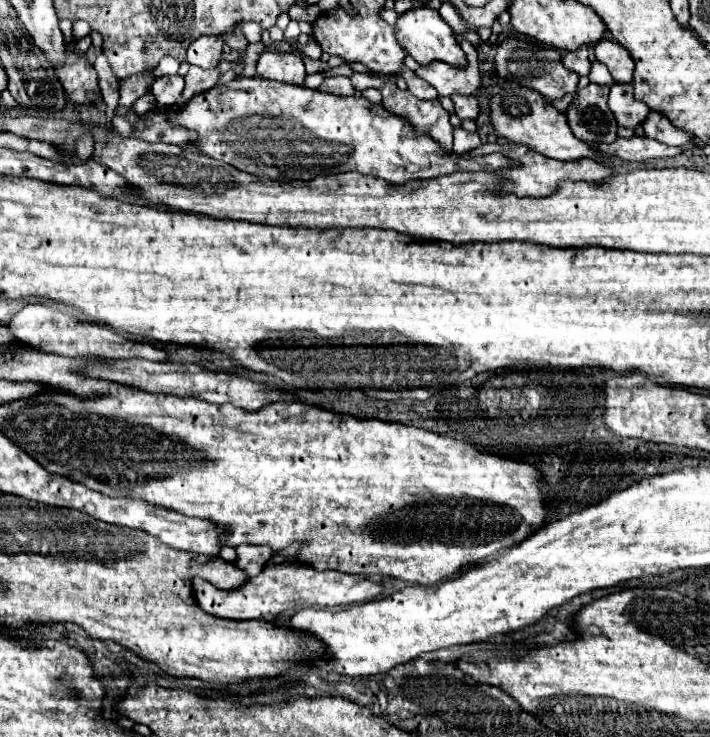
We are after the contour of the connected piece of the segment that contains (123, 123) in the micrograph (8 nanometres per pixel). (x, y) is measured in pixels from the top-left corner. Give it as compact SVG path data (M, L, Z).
M115 116L112 120L113 129L122 137L130 136L132 132L131 124L124 116Z

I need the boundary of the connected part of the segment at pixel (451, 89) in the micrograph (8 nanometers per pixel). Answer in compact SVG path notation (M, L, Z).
M467 40L460 41L460 46L467 57L465 67L449 67L449 63L429 63L429 67L419 67L415 71L417 77L433 85L439 95L445 97L451 97L453 93L475 95L475 91L481 87L477 51Z

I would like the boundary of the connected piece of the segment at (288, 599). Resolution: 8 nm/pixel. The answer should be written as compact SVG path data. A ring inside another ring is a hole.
M273 559L263 567L257 577L249 577L241 587L233 591L217 589L209 581L195 577L193 579L193 597L195 603L209 615L217 615L223 619L265 619L271 621L285 611L299 611L303 607L319 605L347 605L363 599L375 599L383 591L381 583L371 583L361 575L349 575L343 571L315 571L307 565L289 565L275 563Z

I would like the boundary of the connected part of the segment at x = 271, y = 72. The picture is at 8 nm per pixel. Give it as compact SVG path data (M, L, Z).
M263 49L257 59L257 75L281 83L303 85L305 67L303 61L291 55L289 51L281 53L277 49Z

